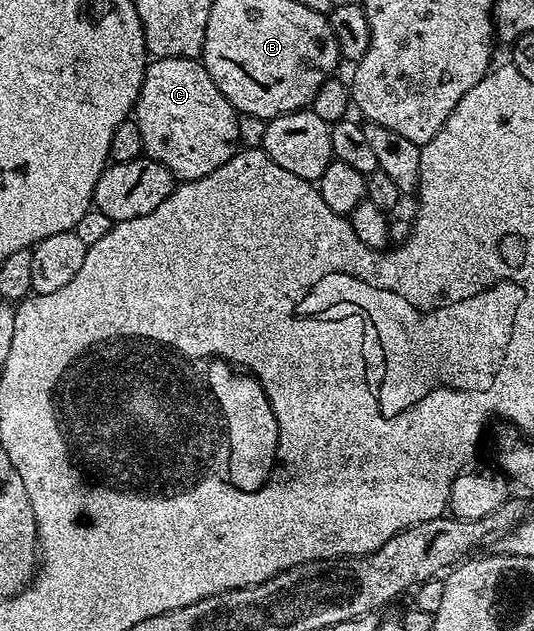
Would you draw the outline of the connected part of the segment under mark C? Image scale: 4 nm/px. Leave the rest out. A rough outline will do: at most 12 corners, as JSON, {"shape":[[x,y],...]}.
{"shape":[[197,58],[153,59],[132,111],[145,157],[191,182],[238,153]]}

